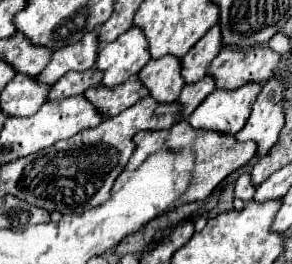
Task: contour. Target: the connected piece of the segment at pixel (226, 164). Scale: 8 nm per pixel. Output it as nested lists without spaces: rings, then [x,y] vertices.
[[[182,120],[182,122],[178,122],[176,126],[172,126],[170,130],[146,130],[146,132],[138,132],[136,136],[134,136],[134,142],[136,142],[136,152],[132,154],[132,158],[130,158],[130,162],[126,164],[126,170],[124,170],[124,174],[116,180],[116,184],[114,184],[114,190],[118,190],[120,188],[120,184],[126,180],[126,176],[130,176],[150,154],[154,154],[154,152],[158,152],[158,150],[162,150],[162,148],[170,148],[170,150],[178,150],[178,148],[190,148],[194,154],[196,154],[196,172],[194,172],[194,180],[192,180],[192,184],[190,184],[190,188],[182,194],[182,198],[174,204],[174,208],[176,206],[180,206],[180,204],[186,204],[186,202],[196,202],[196,200],[204,200],[228,174],[232,174],[236,168],[240,168],[240,166],[244,166],[256,152],[258,152],[258,146],[254,146],[254,142],[234,142],[234,134],[218,134],[218,132],[214,132],[214,130],[198,130],[198,128],[192,128],[186,120]]]

